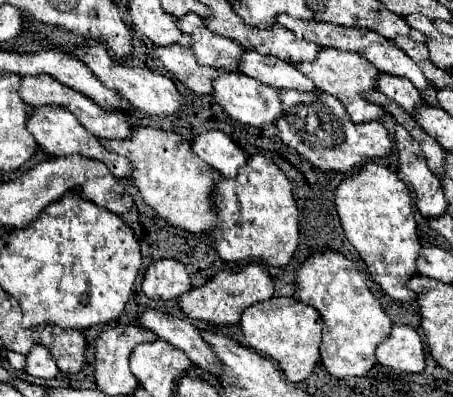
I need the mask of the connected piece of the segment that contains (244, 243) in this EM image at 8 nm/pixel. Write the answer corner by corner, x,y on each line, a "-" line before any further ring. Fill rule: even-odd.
252,156
234,180
220,178
214,190
214,206
218,208
220,224
210,236
216,242
216,252
228,262
258,262
266,266
286,266
300,240
298,206
286,174
264,156

